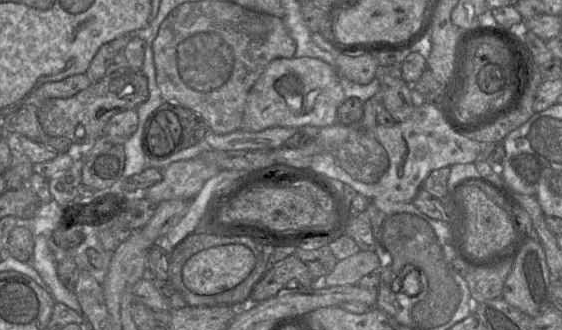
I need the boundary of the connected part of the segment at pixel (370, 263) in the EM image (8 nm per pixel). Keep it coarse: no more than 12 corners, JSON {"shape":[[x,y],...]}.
{"shape":[[360,250],[337,260],[320,284],[356,285],[377,270],[375,251]]}

